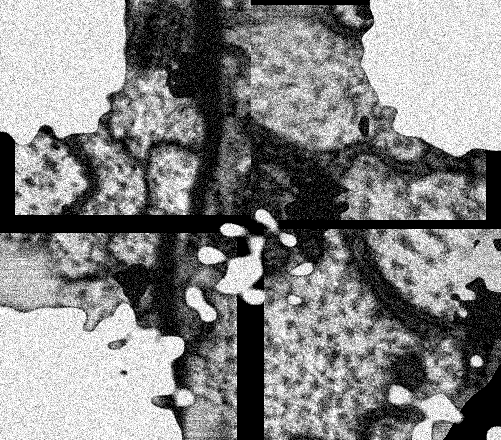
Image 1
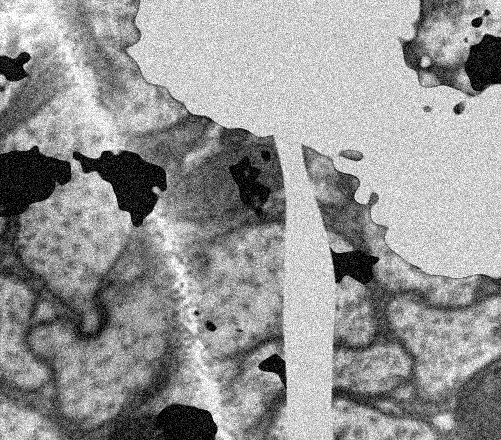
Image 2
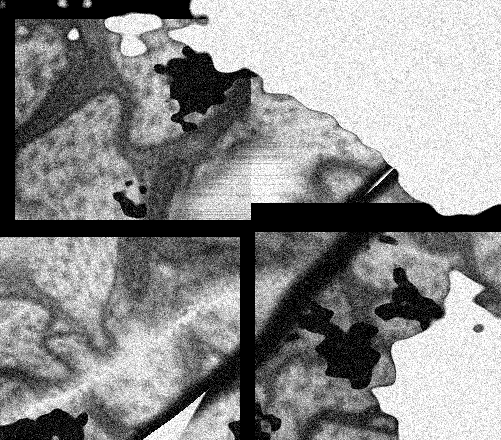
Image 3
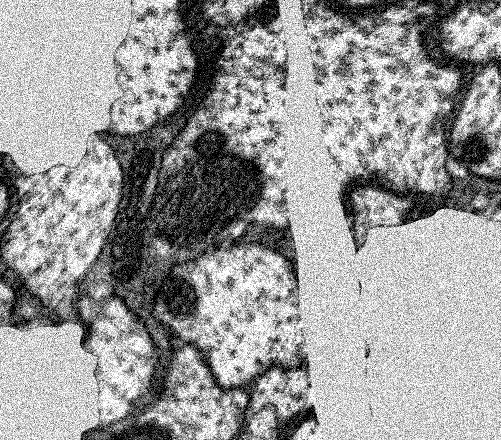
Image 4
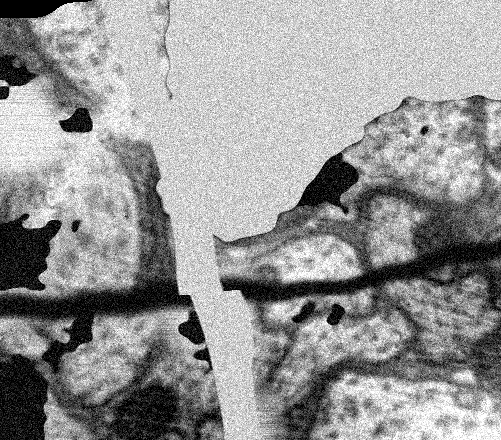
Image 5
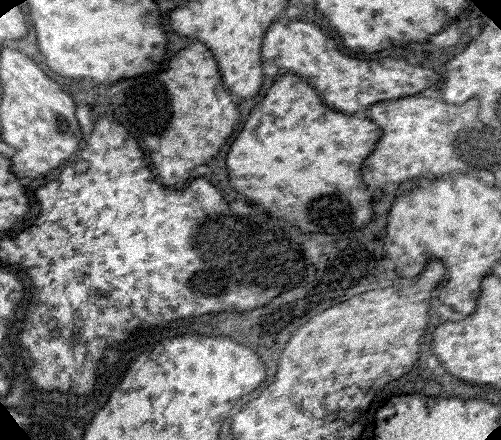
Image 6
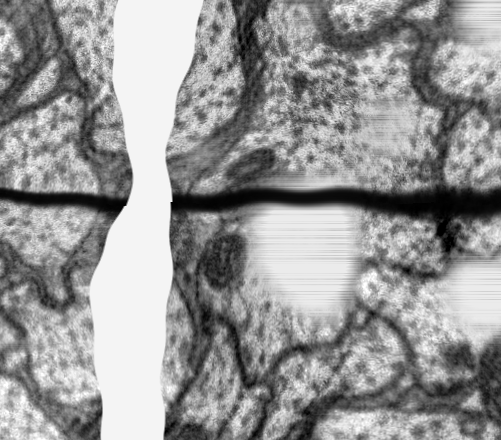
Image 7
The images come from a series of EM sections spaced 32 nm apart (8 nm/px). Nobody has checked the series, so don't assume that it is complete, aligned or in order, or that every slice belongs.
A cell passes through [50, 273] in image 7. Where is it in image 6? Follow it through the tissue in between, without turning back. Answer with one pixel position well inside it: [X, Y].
[336, 361]

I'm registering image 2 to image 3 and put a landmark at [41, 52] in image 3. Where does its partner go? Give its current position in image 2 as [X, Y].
[15, 21]

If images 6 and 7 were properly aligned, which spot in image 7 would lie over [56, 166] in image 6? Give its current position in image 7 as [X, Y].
[449, 148]

